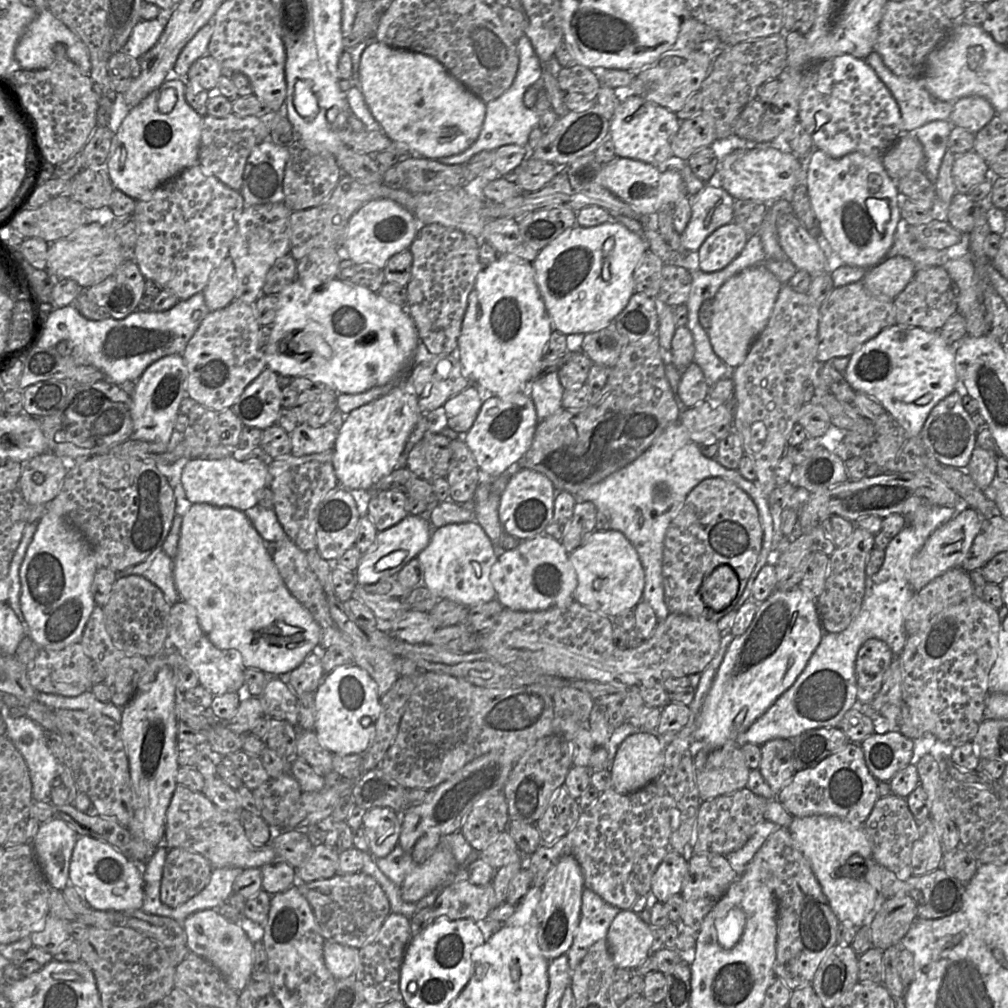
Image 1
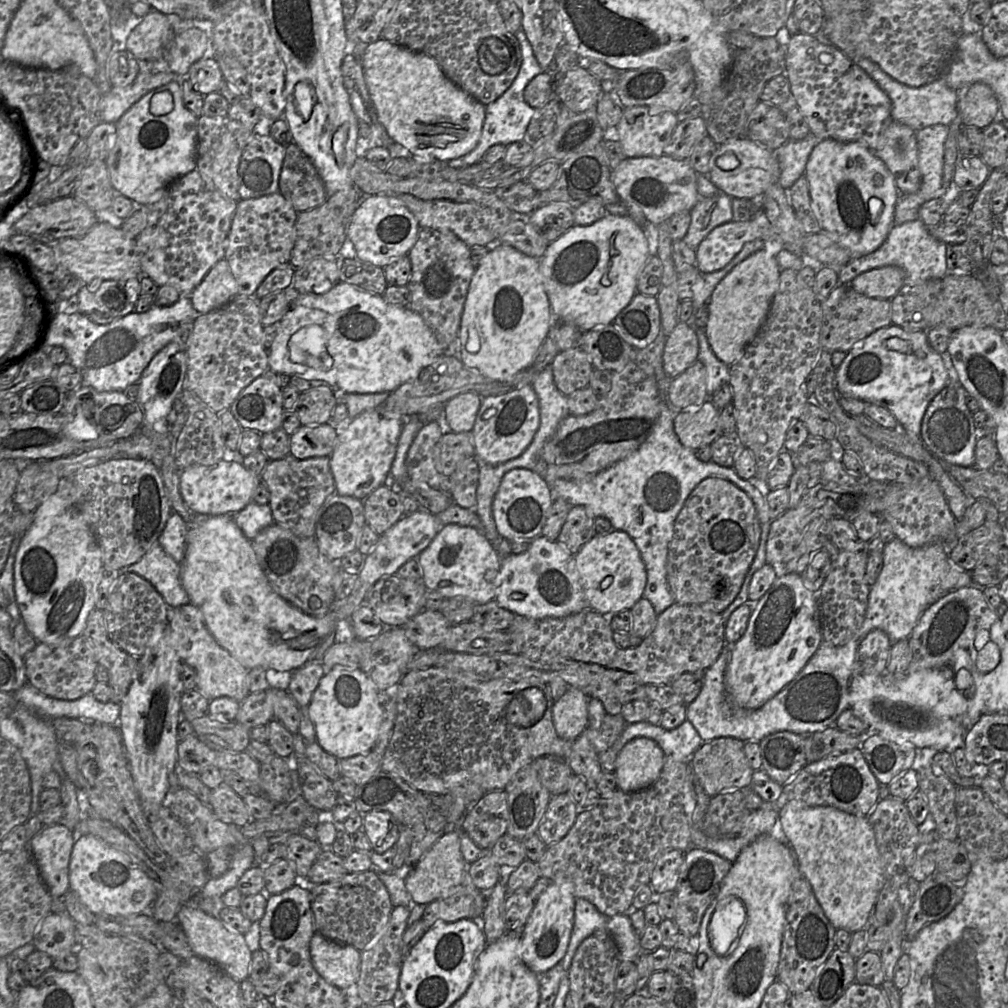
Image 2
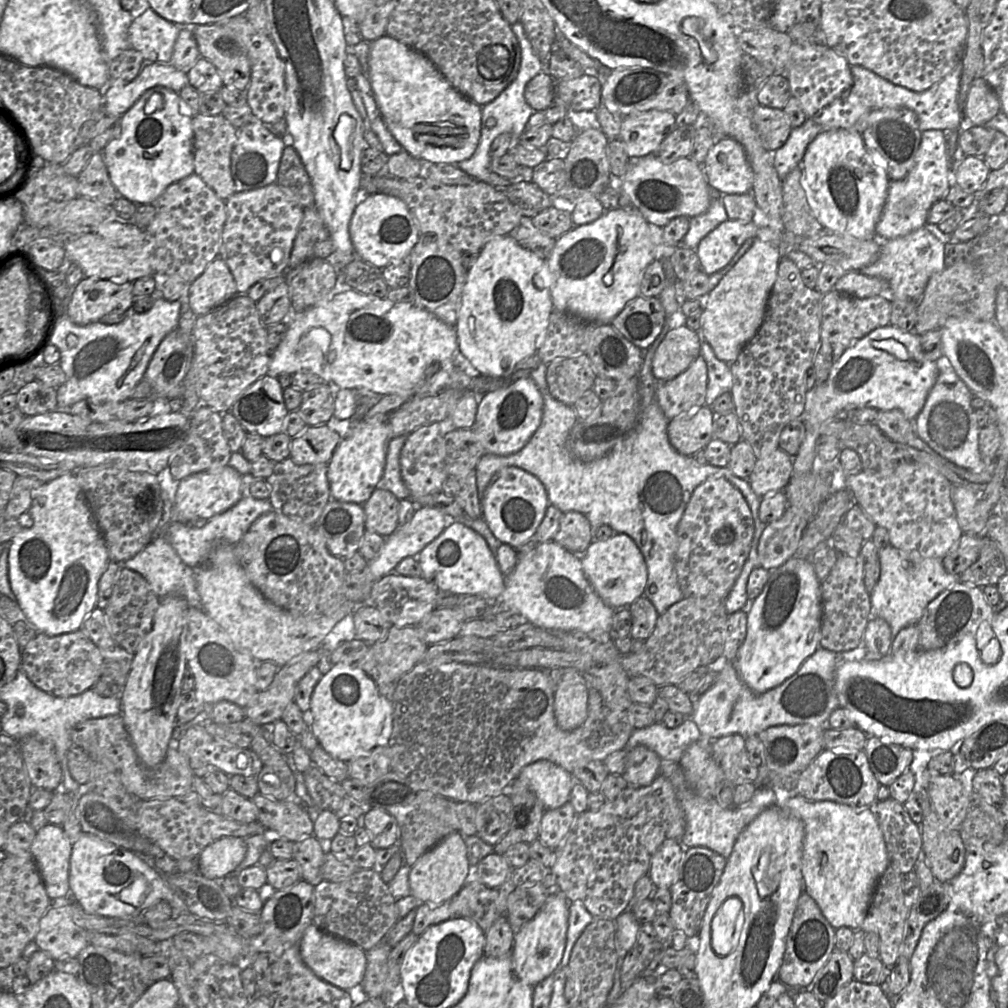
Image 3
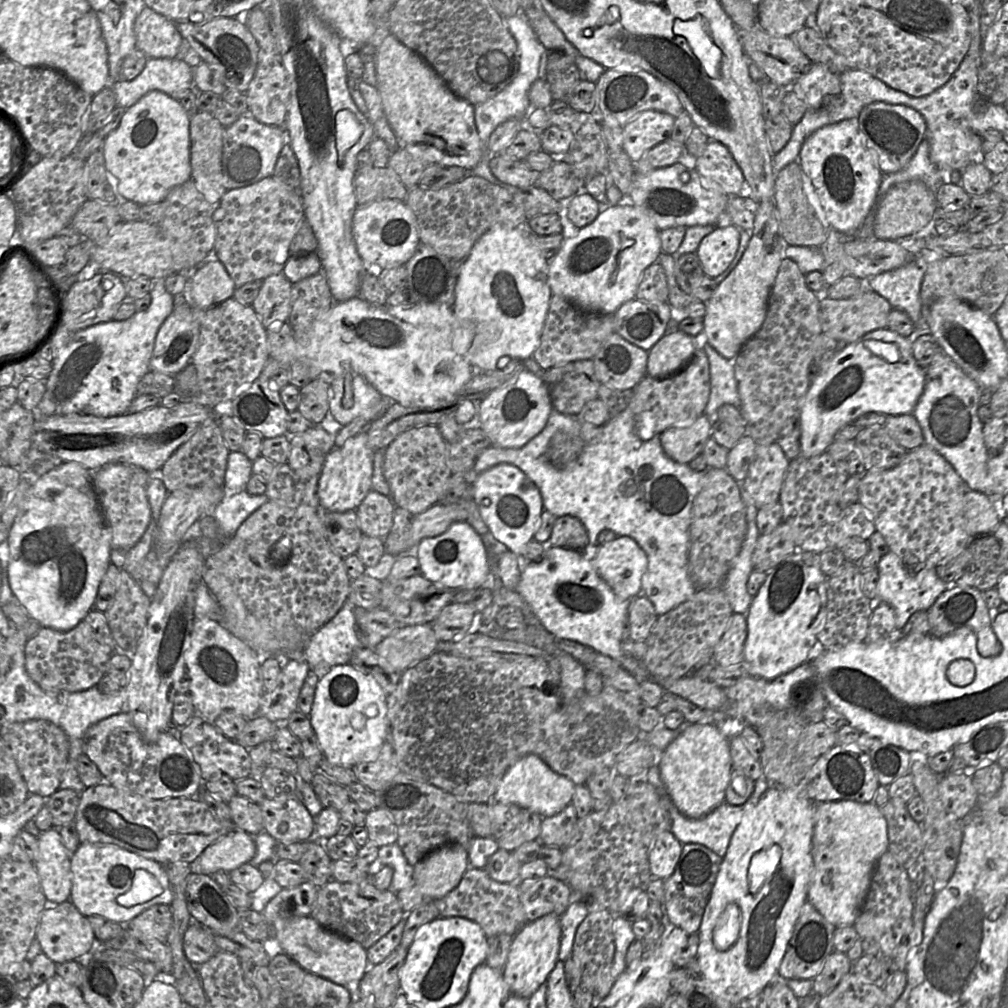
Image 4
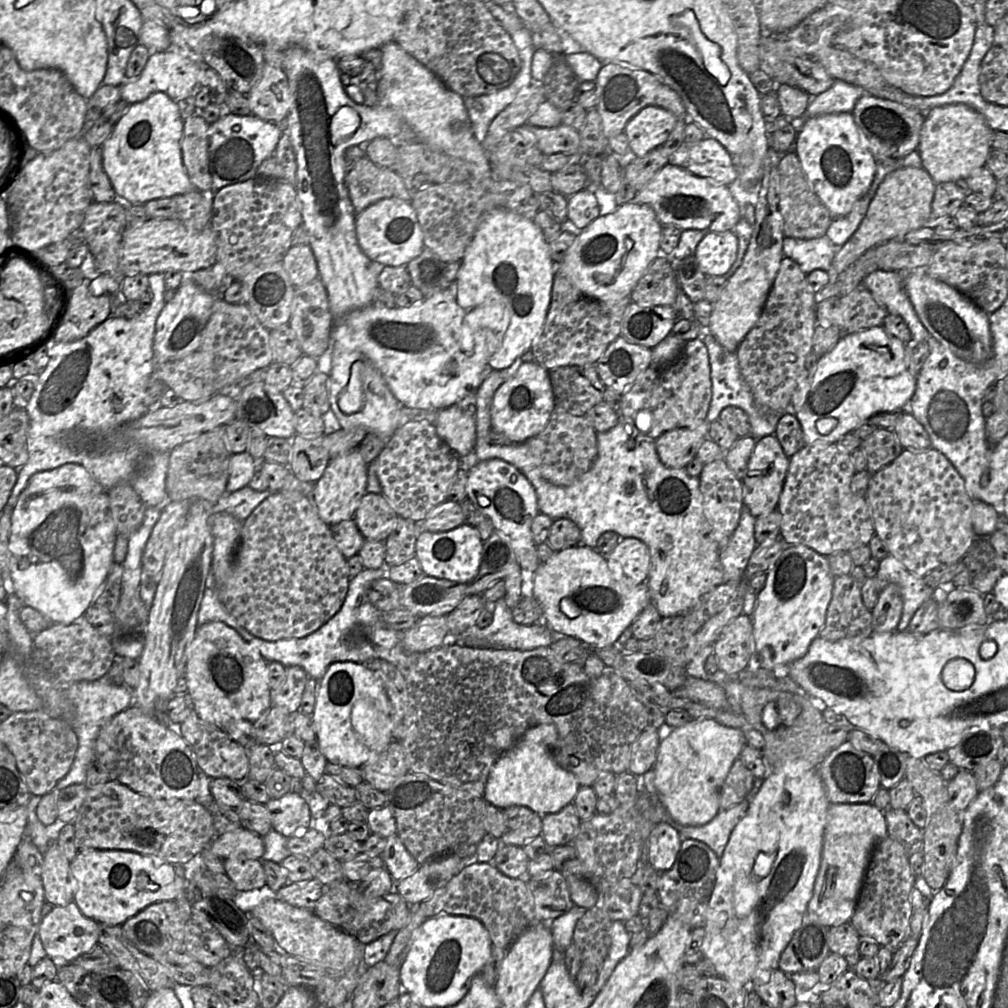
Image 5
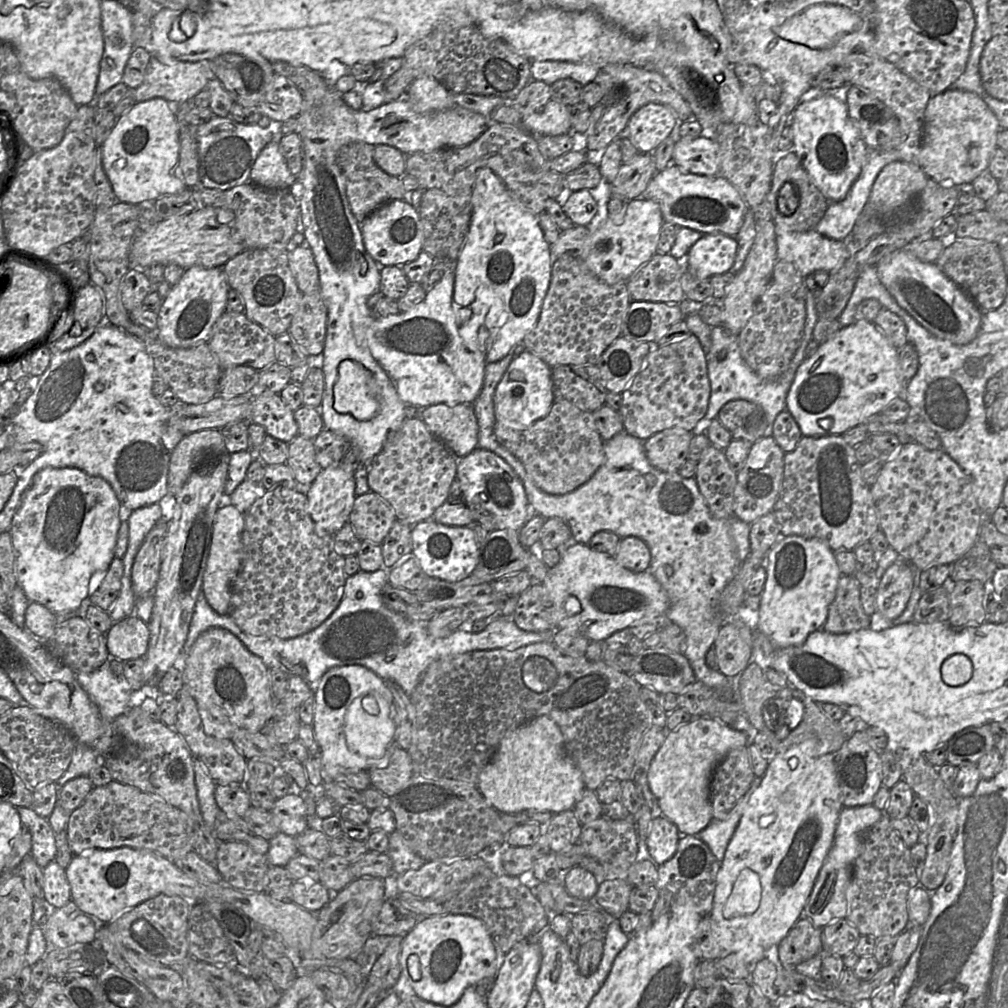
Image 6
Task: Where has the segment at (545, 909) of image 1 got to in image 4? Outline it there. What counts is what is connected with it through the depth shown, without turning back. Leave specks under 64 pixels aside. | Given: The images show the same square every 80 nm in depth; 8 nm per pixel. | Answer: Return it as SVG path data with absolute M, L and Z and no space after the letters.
M548 914L526 923L514 935L502 976L512 994L524 999L529 997L546 982L558 961L560 949L560 917Z

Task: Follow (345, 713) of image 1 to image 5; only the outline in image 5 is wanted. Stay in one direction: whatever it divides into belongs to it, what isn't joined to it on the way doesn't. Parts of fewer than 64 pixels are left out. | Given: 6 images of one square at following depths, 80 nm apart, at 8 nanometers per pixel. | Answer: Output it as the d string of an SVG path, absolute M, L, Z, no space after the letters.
M337 662L331 664L318 681L315 705L311 716L319 750L326 761L348 768L362 768L373 763L379 756L370 749L380 737L382 730L392 724L389 717L392 706L382 681L365 664Z

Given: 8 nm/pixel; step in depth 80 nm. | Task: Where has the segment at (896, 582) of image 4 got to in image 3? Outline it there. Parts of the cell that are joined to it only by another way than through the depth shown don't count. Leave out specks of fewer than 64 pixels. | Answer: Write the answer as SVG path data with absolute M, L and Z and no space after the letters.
M891 545L879 551L879 561L880 578L870 593L870 616L871 618L883 618L889 624L893 638L902 628L908 625L918 624L928 604L941 592L960 582L960 576L950 574L944 569L940 558L930 557L923 558L920 562L909 562L898 549Z

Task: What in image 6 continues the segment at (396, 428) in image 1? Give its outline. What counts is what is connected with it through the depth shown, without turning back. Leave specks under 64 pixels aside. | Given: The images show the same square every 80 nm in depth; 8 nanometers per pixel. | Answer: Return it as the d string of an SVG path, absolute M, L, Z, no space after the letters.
M340 464L322 469L307 492L308 512L314 522L315 533L319 537L333 537L348 523L355 499L353 471L345 471Z

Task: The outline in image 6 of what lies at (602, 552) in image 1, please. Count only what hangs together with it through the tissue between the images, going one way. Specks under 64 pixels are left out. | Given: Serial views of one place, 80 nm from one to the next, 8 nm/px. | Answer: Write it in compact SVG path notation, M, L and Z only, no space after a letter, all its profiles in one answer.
M627 536L621 538L614 558L621 566L632 572L649 571L650 568L650 550L639 537Z

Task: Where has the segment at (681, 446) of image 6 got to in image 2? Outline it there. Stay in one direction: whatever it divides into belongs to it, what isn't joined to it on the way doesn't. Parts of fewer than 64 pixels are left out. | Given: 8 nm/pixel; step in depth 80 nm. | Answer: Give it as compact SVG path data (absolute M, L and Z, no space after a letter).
M708 398L700 407L675 415L674 431L681 444L693 450L711 445L722 436L720 410Z

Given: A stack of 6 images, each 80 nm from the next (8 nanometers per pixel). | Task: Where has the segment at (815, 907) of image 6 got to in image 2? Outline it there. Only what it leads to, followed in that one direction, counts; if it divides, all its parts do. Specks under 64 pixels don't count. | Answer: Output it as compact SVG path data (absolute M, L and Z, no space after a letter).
M797 800L782 801L778 818L787 843L796 855L798 869L810 883L817 901L833 927L845 928L852 933L866 927L880 890L885 884L884 862L867 818L830 806L809 806Z

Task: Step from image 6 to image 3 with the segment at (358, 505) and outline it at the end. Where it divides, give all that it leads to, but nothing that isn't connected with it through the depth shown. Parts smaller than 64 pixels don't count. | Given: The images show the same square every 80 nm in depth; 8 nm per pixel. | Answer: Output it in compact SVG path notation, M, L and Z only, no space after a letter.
M376 488L363 504L365 530L384 538L398 528L400 500L390 491Z

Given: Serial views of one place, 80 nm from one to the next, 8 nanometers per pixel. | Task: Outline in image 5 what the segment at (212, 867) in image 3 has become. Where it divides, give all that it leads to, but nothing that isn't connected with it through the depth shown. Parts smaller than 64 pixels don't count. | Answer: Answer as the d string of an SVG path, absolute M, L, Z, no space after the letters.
M242 827L217 835L208 848L222 860L230 856L261 859L265 850L262 837Z

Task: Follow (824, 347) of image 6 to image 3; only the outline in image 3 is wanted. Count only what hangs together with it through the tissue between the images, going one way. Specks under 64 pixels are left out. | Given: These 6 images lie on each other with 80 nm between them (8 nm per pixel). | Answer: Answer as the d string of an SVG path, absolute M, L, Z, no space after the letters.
M889 324L874 329L846 348L842 356L833 363L827 380L806 393L805 408L801 416L805 425L805 437L799 452L793 457L793 475L802 475L812 470L816 457L816 443L821 436L821 424L830 418L843 417L844 413L852 409L869 407L881 411L898 410L907 419L914 421L922 410L939 374L936 362L926 358L920 336L917 333L906 332Z

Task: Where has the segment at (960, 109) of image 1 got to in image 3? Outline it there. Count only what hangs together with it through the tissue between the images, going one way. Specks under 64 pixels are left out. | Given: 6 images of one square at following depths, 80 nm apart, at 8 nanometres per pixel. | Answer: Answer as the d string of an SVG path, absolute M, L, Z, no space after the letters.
M976 78L969 88L959 130L983 126L1000 111L1000 99L995 89L985 78Z

